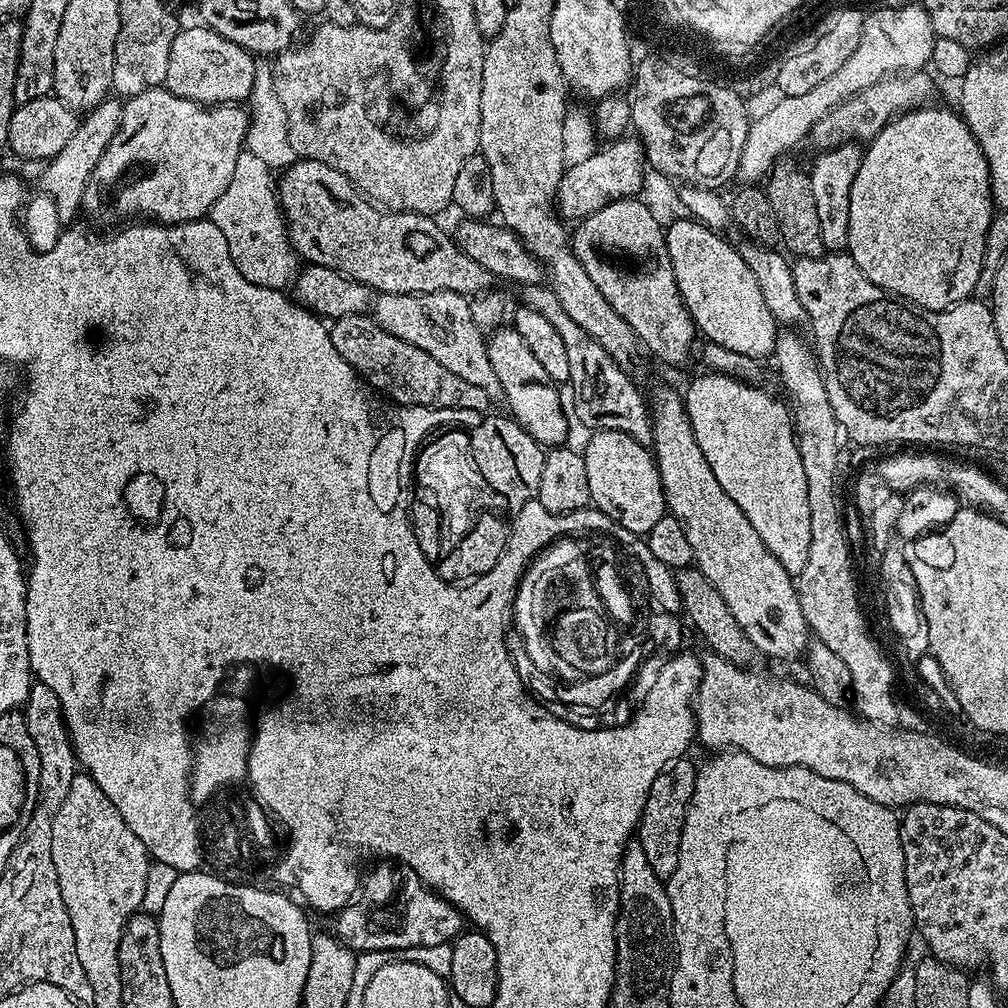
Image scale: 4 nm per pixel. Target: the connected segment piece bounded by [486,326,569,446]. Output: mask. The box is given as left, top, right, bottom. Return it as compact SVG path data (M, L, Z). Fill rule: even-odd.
M505 326L502 328L497 328L497 329L495 329L495 331L493 331L491 333L491 335L489 335L487 337L486 343L488 345L488 357L490 358L490 366L494 370L494 374L498 378L498 382L502 386L502 390L504 391L502 400L503 400L503 403L505 403L505 402L508 403L509 409L507 408L507 411L510 413L512 419L517 420L517 422L519 422L519 424L521 424L522 427L525 428L526 431L529 432L531 434L531 436L533 436L533 438L535 438L535 440L537 440L540 445L542 445L542 446L563 445L565 443L565 441L567 441L564 439L566 439L568 436L569 413L566 411L566 408L565 408L566 413L564 413L564 408L562 405L560 405L560 392L558 389L556 389L559 387L557 387L557 385L555 383L548 381L548 375L546 374L546 369L543 368L543 366L541 366L540 363L538 363L538 358L534 358L534 354L530 351L530 346L526 346L526 341L524 341L522 339L522 334L518 334L518 330L514 326Z

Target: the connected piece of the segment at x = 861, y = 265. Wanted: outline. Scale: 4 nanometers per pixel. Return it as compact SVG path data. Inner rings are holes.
M913 108L911 112L897 115L895 120L881 130L878 135L863 149L864 157L858 166L858 174L854 178L854 186L850 186L850 238L846 249L847 255L854 258L858 270L870 278L872 284L885 288L892 295L908 300L919 308L943 312L955 304L969 299L972 291L977 291L980 275L984 269L984 251L989 228L994 224L994 205L990 190L990 170L986 166L986 158L980 149L980 143L968 129L968 124L959 111L948 108Z

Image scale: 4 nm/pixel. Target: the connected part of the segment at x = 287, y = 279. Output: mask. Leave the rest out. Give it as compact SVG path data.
M242 151L238 154L238 162L234 166L234 178L230 178L230 186L222 190L222 198L214 202L210 219L222 235L226 237L226 246L230 246L230 258L234 258L234 266L238 266L238 274L246 278L246 282L284 290L295 281L298 271L298 257L292 244L288 241L288 227L284 225L284 213L280 210L278 184L274 179L273 169L261 162L255 154Z

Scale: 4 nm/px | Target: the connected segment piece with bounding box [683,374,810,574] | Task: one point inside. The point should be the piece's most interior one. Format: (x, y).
(748, 436)

